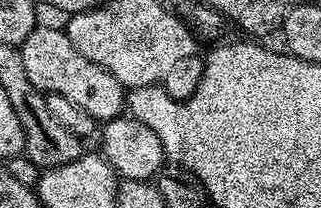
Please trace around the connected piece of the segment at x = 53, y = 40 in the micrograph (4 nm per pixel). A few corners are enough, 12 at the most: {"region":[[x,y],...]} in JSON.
{"region":[[38,24],[19,48],[27,79],[99,123],[122,116],[125,86]]}

